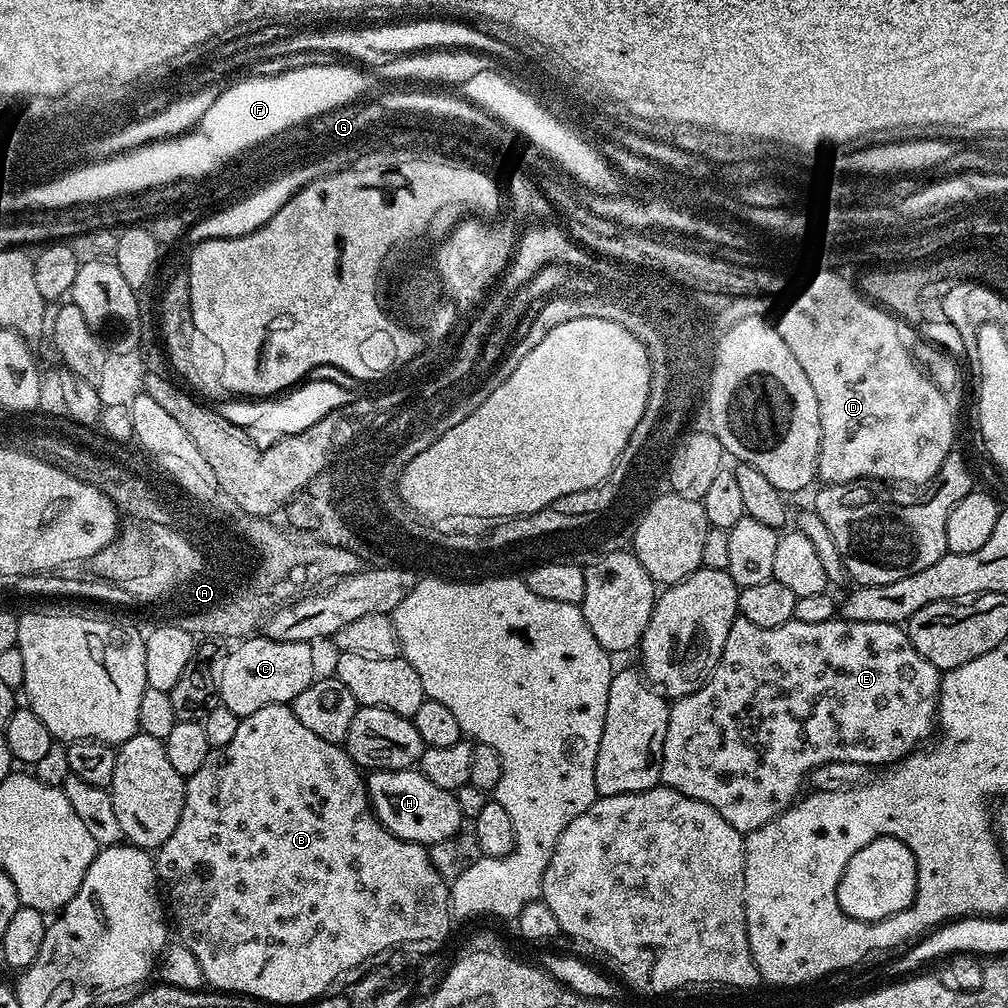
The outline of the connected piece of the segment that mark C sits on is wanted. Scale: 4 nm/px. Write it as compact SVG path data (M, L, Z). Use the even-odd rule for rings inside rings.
M256 634L251 638L241 639L222 662L219 703L224 704L226 710L234 710L234 714L249 716L254 714L254 710L262 710L262 706L291 705L292 700L298 698L298 694L302 694L302 690L306 690L306 686L310 686L315 679L309 642L274 641L265 634Z

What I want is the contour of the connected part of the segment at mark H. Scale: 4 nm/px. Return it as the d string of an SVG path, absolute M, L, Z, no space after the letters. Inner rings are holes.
M419 770L373 771L367 777L366 787L372 815L383 828L398 838L431 846L461 831L462 817L456 793L442 790L442 786L434 786L434 782L430 782L430 778L423 776Z

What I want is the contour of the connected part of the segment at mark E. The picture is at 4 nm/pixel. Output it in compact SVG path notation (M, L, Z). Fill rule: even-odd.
M738 618L730 626L730 634L726 634L722 658L707 682L694 694L671 701L660 759L660 784L665 788L678 790L690 798L698 798L698 802L706 802L706 806L714 806L714 810L718 810L718 814L722 814L722 818L726 818L726 822L730 822L730 826L734 826L734 830L741 834L753 832L792 807L801 795L800 787L805 787L814 769L824 763L854 762L871 766L891 766L911 752L917 751L925 743L923 740L937 727L941 679L941 673L936 667L923 660L918 650L914 650L907 631L899 624L854 622L843 618L833 618L824 622L790 619L782 626L767 628L754 626L754 622Z

